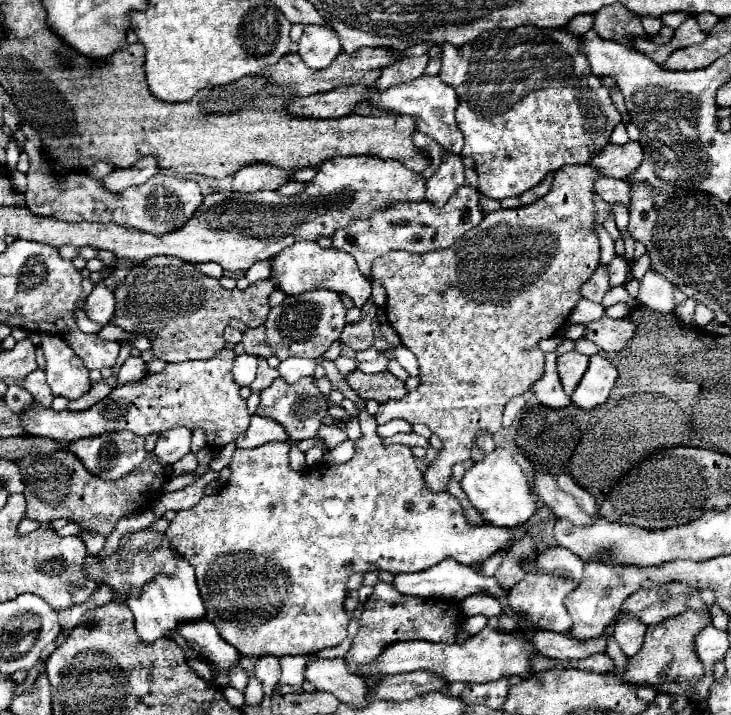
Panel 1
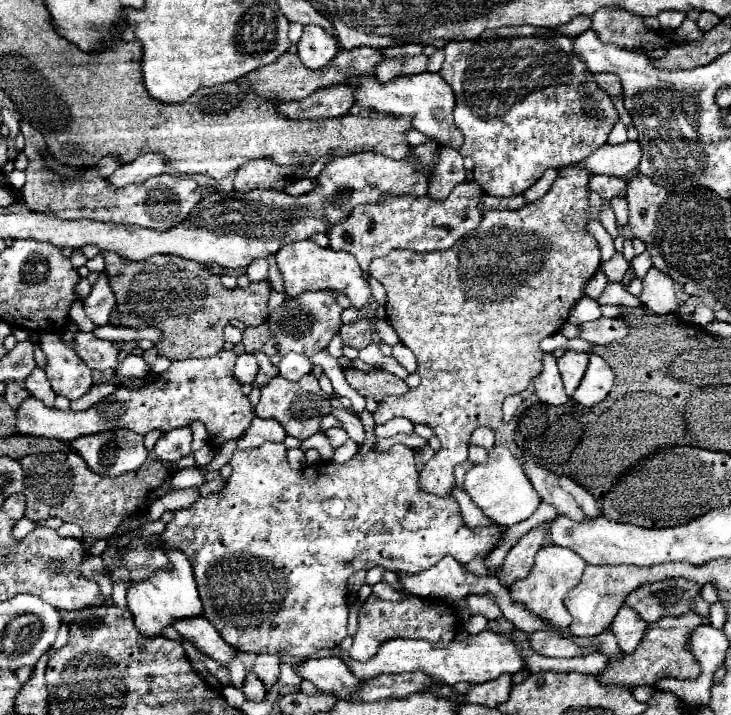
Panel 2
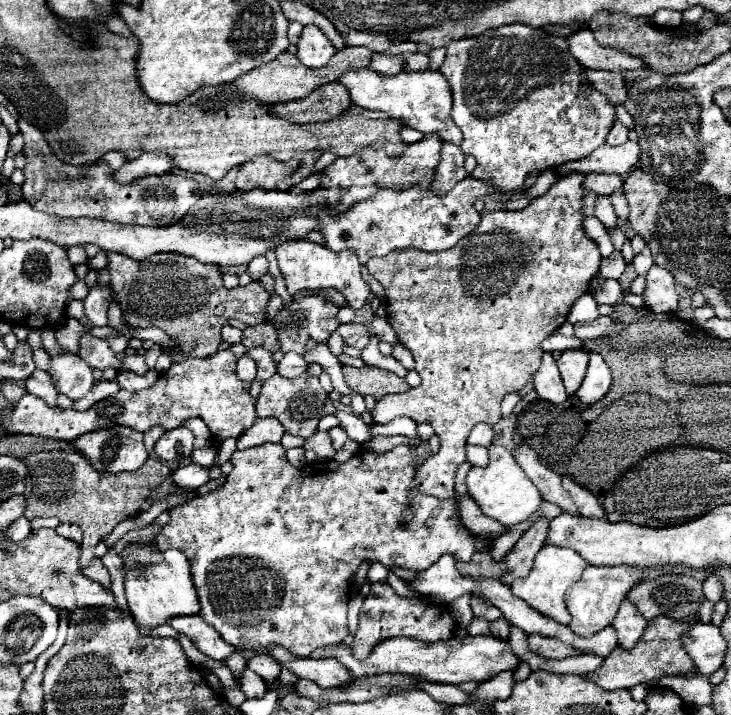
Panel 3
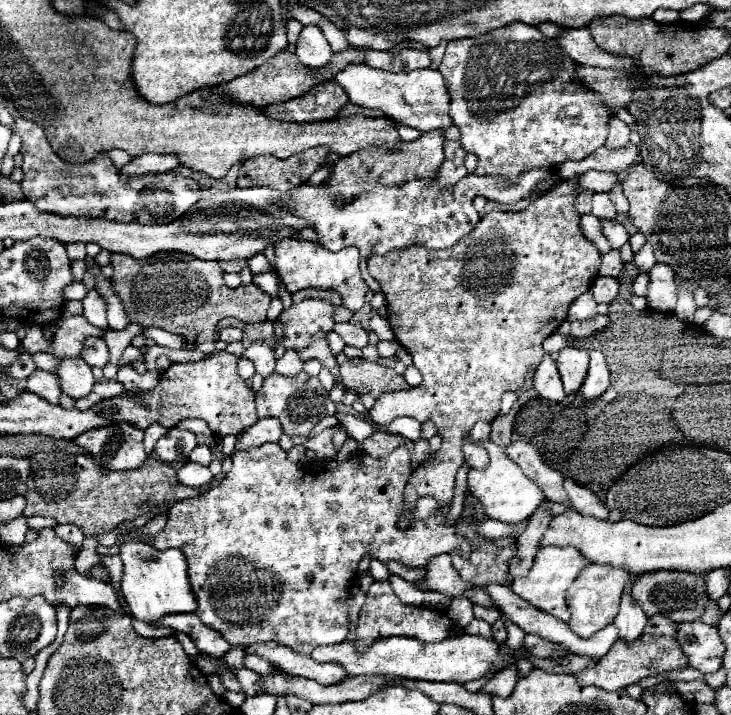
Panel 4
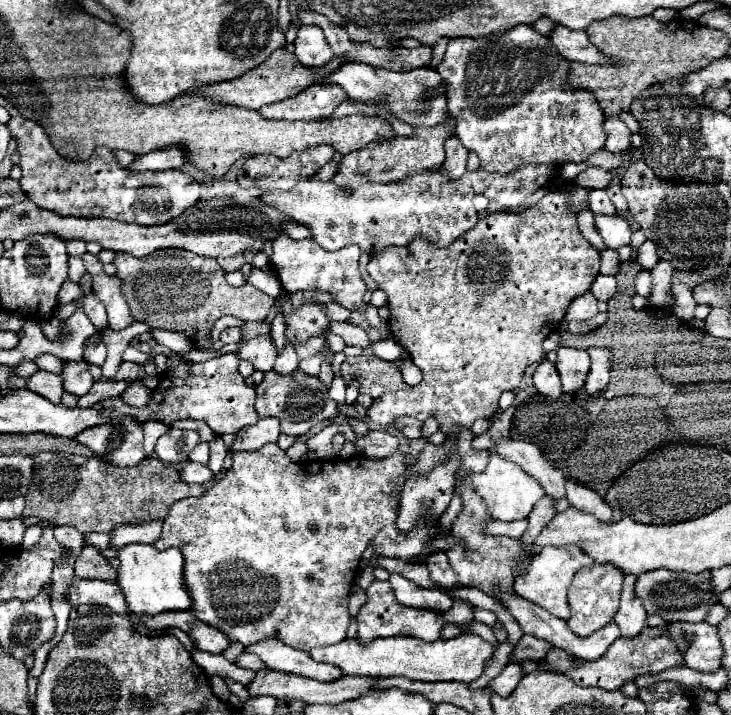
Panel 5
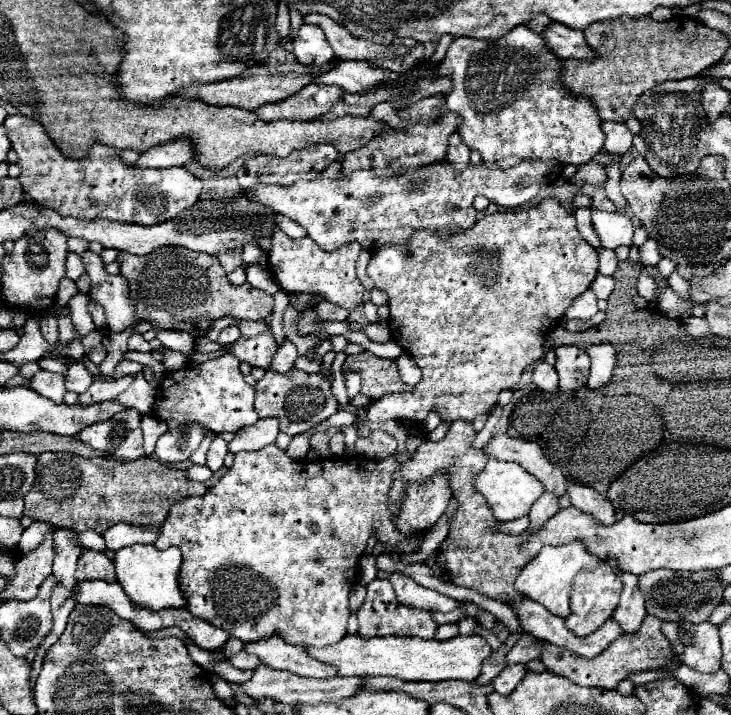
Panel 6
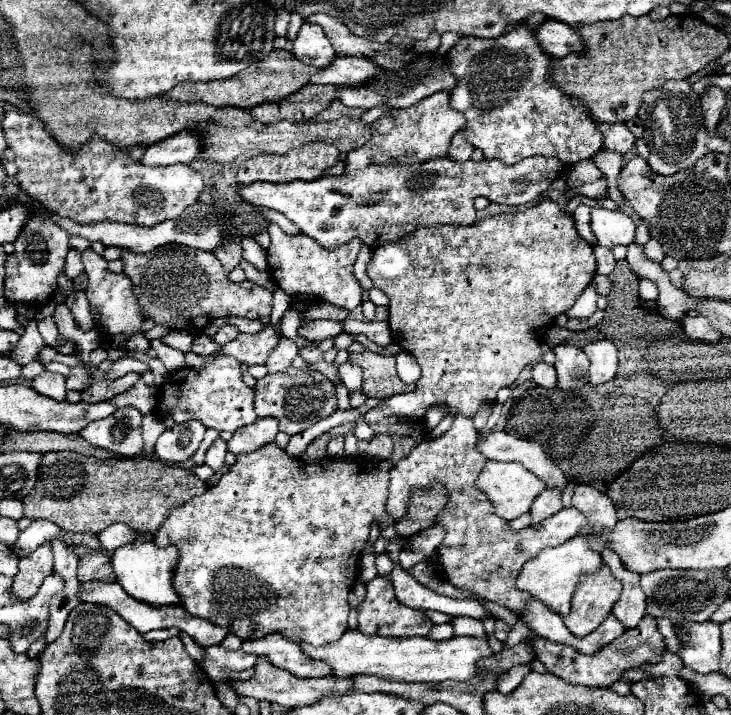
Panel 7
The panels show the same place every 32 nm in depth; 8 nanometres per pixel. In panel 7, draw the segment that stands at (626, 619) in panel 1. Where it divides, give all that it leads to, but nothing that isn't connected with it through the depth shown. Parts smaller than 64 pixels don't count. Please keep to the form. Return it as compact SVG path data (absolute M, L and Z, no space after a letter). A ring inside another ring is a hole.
M606 550L602 554L602 560L604 564L610 566L612 574L622 582L622 596L614 604L612 614L624 624L626 630L632 630L646 614L646 596L640 588L640 576L634 572L628 572L614 552Z

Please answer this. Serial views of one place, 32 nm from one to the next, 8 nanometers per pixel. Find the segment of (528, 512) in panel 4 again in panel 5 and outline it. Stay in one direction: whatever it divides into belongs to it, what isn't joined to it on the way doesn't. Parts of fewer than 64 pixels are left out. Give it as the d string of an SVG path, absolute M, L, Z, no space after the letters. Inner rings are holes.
M501 409L488 420L488 430L472 441L472 446L476 449L484 449L489 451L490 460L488 466L482 472L474 472L472 474L472 488L474 492L486 502L488 514L494 520L504 520L504 522L514 522L514 520L524 520L528 518L528 514L532 512L534 504L544 496L544 490L540 488L540 484L536 480L532 480L518 464L512 464L510 460L504 460L502 456L498 456L494 446L494 442L490 436L490 428L496 422L498 416L502 413Z

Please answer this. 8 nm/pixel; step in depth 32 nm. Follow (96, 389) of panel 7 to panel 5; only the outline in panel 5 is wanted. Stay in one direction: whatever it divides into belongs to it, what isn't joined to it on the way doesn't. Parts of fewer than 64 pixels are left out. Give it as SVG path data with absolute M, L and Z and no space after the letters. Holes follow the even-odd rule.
M98 380L98 382L94 382L94 386L90 388L90 392L86 396L78 398L78 408L90 408L100 400L120 396L126 390L126 386L128 384L120 382L120 380Z

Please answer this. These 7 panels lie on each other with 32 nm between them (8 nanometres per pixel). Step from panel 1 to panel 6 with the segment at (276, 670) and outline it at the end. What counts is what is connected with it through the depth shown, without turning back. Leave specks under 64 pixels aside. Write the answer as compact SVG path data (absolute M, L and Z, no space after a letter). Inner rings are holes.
M240 652L240 654L234 654L232 658L228 658L230 664L234 664L236 668L250 668L250 670L256 670L260 666L260 658L258 656L252 656L248 652Z

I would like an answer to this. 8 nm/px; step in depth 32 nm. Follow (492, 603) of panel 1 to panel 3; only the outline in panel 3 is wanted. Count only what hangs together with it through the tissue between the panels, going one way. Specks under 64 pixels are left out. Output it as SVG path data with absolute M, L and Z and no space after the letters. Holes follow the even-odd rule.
M472 596L472 598L470 598L470 606L472 606L474 616L482 616L482 618L486 618L488 622L494 622L494 620L502 618L502 612L500 612L494 604L490 604L488 600L482 600L482 598L478 598L478 596Z

